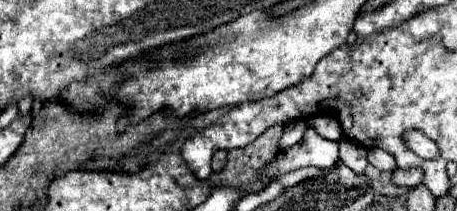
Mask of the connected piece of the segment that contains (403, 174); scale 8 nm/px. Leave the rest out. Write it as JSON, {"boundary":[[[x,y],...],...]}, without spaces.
{"boundary":[[[417,167],[395,169],[391,175],[391,183],[397,187],[417,187],[421,181],[423,181],[423,171]]]}

